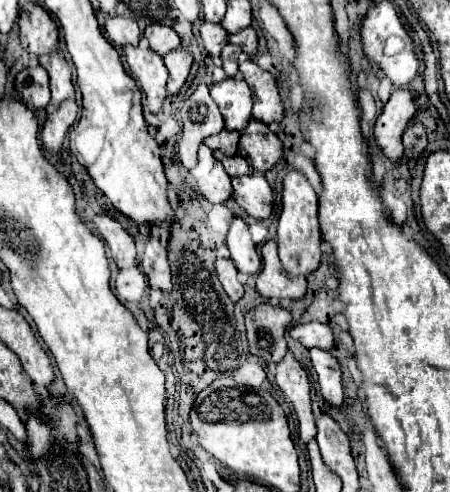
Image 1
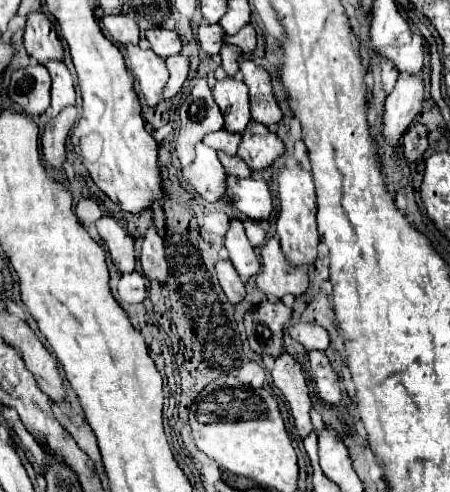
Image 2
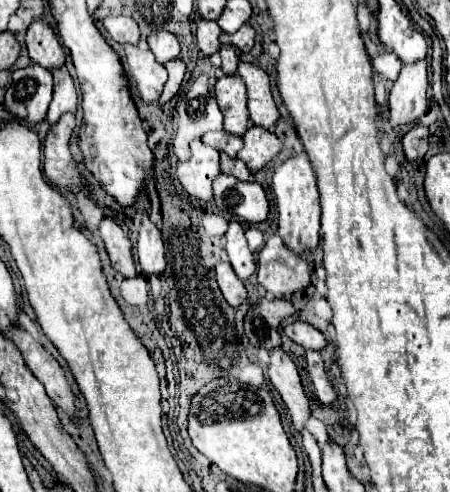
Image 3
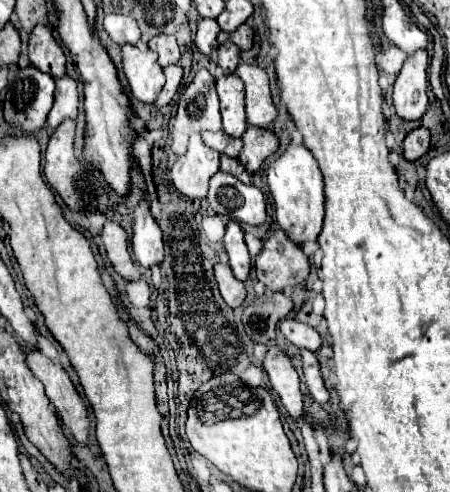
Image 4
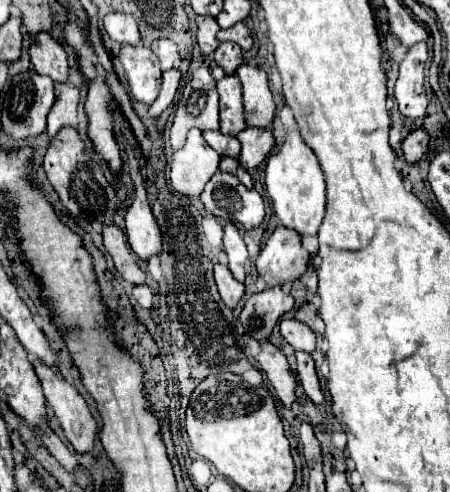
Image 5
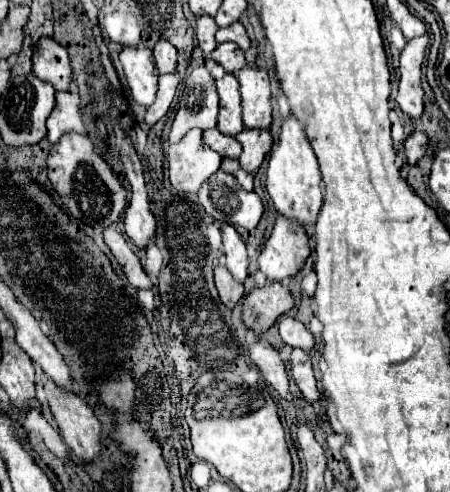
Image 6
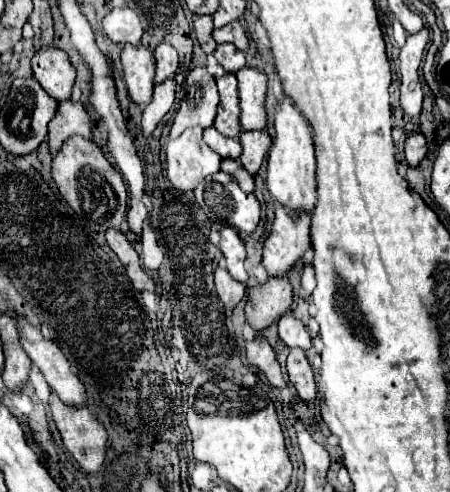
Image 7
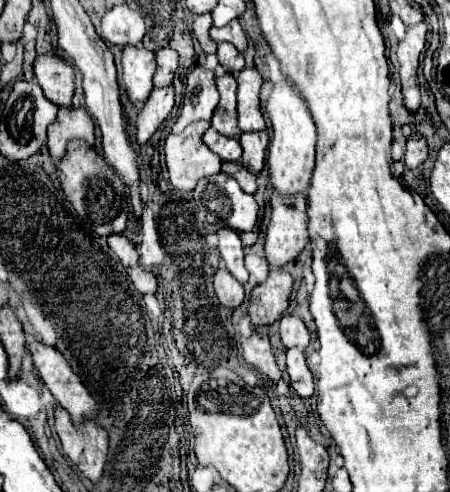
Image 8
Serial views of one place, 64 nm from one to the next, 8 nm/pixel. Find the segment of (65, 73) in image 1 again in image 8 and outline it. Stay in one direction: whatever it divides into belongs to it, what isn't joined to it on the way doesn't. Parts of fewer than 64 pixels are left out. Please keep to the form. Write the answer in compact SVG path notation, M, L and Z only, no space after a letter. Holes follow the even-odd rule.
M60 108L58 118L48 126L48 150L54 162L60 162L66 144L74 138L94 144L94 120L84 108Z

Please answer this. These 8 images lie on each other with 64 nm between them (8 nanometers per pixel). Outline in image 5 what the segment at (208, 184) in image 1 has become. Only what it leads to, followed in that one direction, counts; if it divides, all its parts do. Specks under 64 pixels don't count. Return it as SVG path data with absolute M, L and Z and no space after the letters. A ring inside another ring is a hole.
M190 130L184 148L176 150L170 166L170 180L174 190L186 196L200 196L206 182L218 170L220 156L204 144L200 130Z

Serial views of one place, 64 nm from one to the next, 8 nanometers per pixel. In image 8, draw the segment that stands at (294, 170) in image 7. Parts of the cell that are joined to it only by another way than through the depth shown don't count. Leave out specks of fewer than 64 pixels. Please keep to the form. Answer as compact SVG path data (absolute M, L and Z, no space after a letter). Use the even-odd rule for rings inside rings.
M282 78L274 84L272 94L266 104L266 114L272 122L272 140L268 148L268 170L270 184L284 196L306 194L314 170L314 148L316 148L316 128L308 112L306 102L298 96L292 82Z

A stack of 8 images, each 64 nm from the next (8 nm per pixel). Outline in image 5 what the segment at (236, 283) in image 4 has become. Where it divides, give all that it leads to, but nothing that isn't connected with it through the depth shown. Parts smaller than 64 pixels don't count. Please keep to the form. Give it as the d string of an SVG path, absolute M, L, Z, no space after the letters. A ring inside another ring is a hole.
M216 264L214 266L214 278L216 278L216 284L218 284L218 292L224 300L224 304L228 308L236 308L238 302L242 300L244 296L244 284L238 282L232 272L228 270L228 266L224 264Z

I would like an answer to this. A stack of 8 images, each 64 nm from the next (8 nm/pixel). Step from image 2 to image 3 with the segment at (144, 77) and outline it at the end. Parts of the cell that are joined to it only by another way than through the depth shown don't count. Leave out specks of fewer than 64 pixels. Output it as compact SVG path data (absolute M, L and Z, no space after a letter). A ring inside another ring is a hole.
M124 46L128 74L136 82L138 92L146 104L152 104L160 98L160 92L168 80L166 68L154 58L150 50L140 50L138 46Z

